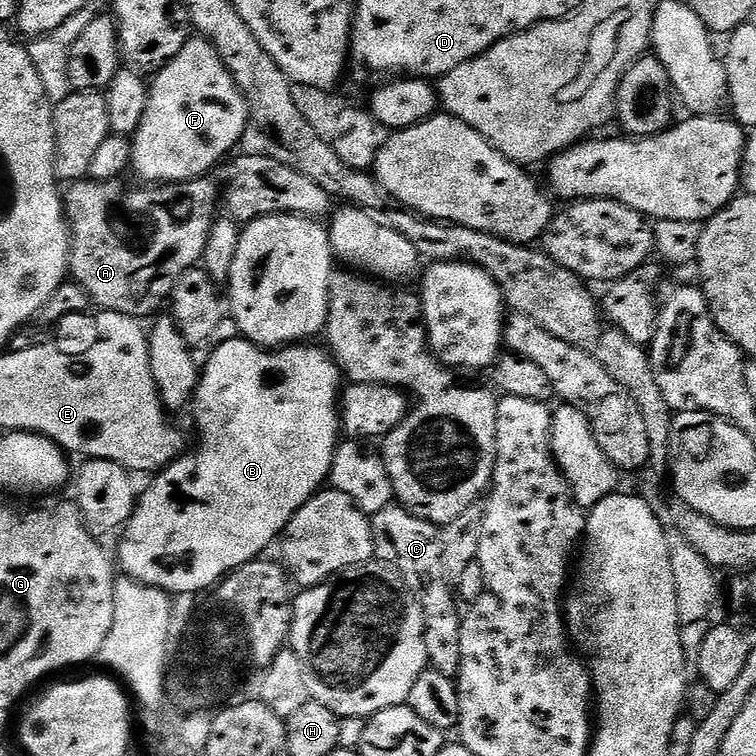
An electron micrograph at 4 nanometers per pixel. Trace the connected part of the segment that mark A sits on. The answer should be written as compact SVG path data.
M85 178L67 185L63 193L64 214L68 217L72 238L68 270L71 279L86 290L89 301L97 309L137 318L151 317L163 309L160 308L163 304L165 307L176 283L204 259L212 224L218 219L216 184L212 178L159 186L149 186L144 182L124 183L123 179Z

